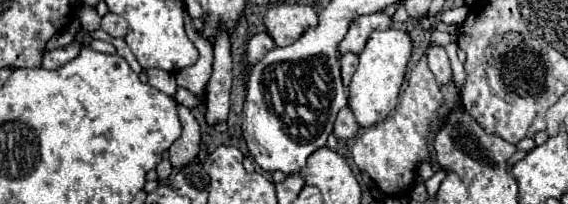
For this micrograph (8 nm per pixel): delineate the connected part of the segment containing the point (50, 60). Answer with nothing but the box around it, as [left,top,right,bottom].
[43,29,83,69]

